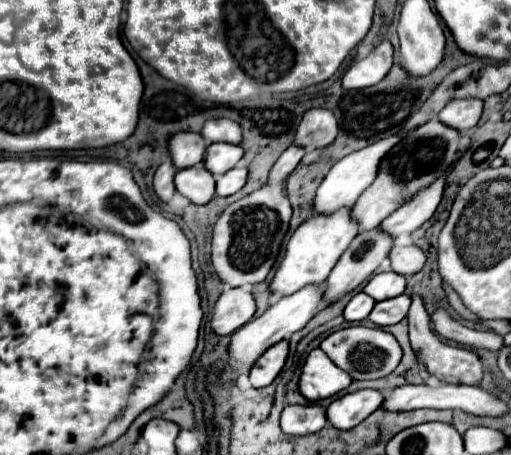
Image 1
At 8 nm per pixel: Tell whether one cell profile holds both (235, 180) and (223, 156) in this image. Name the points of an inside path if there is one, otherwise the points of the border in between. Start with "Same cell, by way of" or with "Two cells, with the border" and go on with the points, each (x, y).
Two cells, with the border (216, 177), (226, 174), (227, 172), (229, 172), (229, 170), (238, 167), (238, 165), (241, 163)

